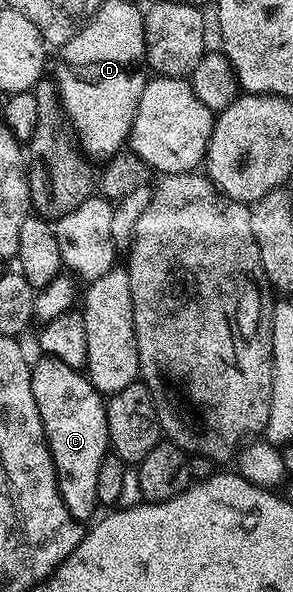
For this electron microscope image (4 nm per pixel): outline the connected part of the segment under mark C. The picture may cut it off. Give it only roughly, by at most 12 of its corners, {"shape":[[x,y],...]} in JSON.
{"shape":[[41,355],[30,390],[72,517],[100,504],[106,400],[81,369]]}

